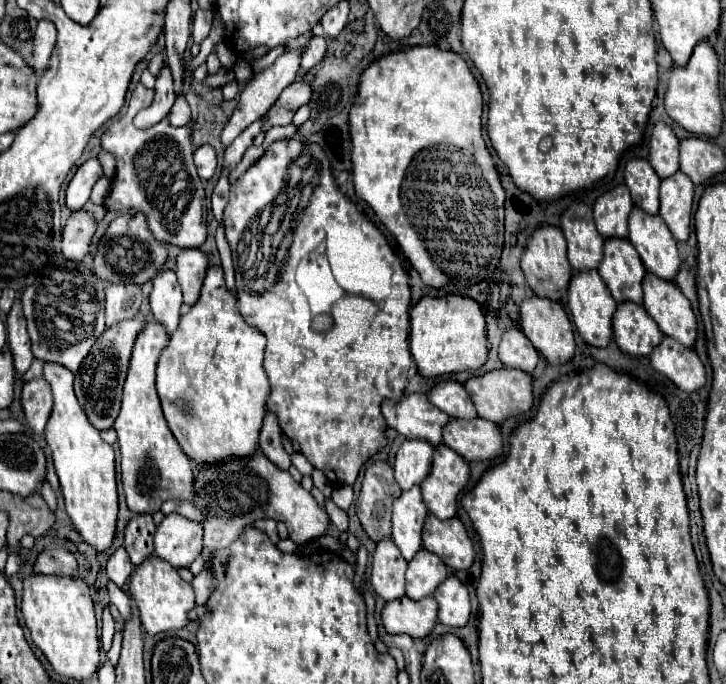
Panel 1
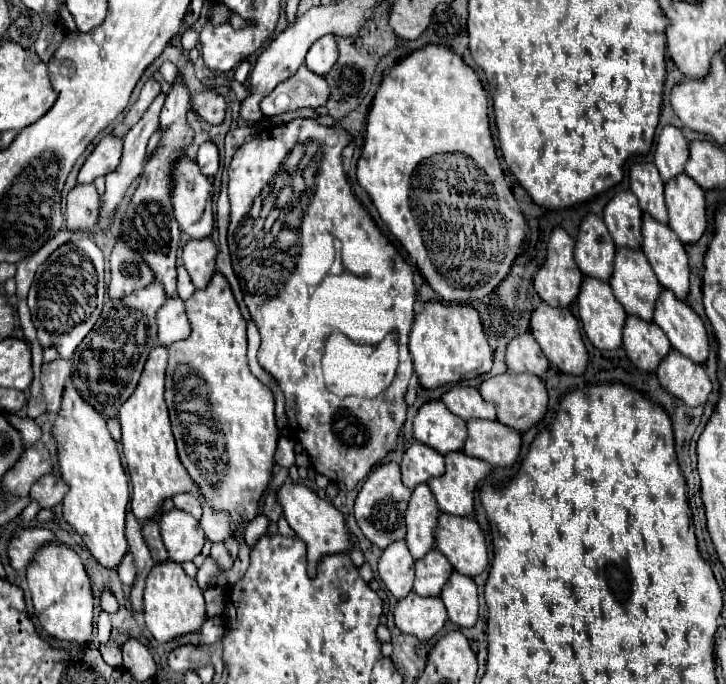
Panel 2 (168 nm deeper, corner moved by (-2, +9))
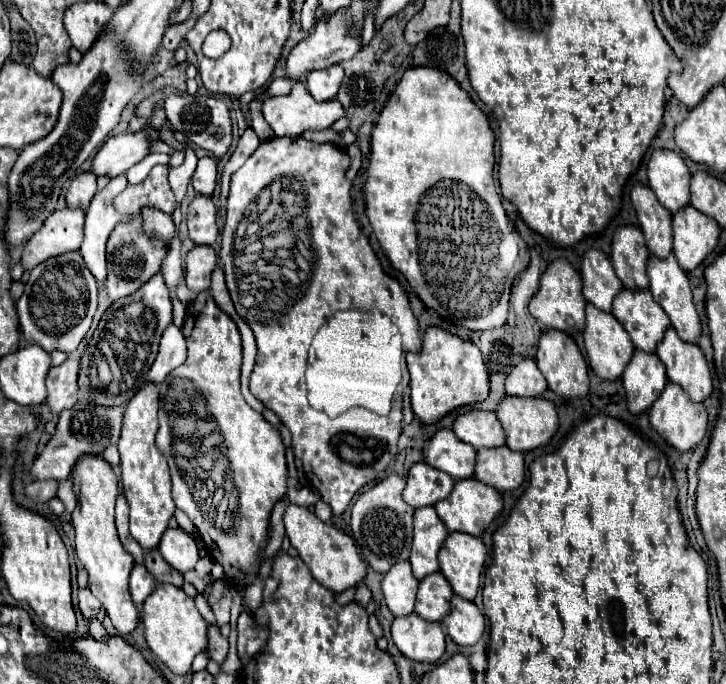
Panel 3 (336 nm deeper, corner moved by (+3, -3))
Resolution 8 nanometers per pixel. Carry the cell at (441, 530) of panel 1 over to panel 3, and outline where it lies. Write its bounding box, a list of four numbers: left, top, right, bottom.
[439,532,485,600]

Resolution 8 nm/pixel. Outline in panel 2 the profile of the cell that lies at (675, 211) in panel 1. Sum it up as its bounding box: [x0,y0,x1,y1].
[666,174,708,244]

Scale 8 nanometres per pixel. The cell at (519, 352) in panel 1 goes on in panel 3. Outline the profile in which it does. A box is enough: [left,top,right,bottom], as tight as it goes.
[505,358,545,396]

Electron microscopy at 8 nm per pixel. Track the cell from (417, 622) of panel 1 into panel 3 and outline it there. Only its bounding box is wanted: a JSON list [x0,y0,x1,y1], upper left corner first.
[391,614,445,662]

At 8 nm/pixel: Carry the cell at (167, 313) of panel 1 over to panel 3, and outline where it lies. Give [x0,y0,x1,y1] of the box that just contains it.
[149,324,187,382]

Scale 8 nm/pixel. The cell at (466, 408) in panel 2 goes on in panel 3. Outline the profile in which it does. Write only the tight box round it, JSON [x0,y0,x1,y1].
[453,410,505,448]

